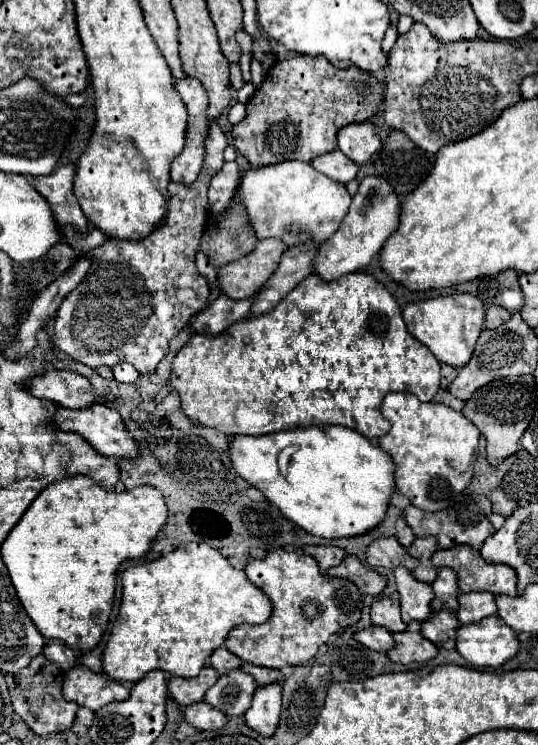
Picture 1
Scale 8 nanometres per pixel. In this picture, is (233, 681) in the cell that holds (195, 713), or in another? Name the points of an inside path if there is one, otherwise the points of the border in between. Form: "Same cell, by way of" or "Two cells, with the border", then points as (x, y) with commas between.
Two cells, with the border (203, 701), (210, 704), (210, 706), (217, 708), (218, 710), (220, 710), (220, 712), (223, 712), (228, 718)

